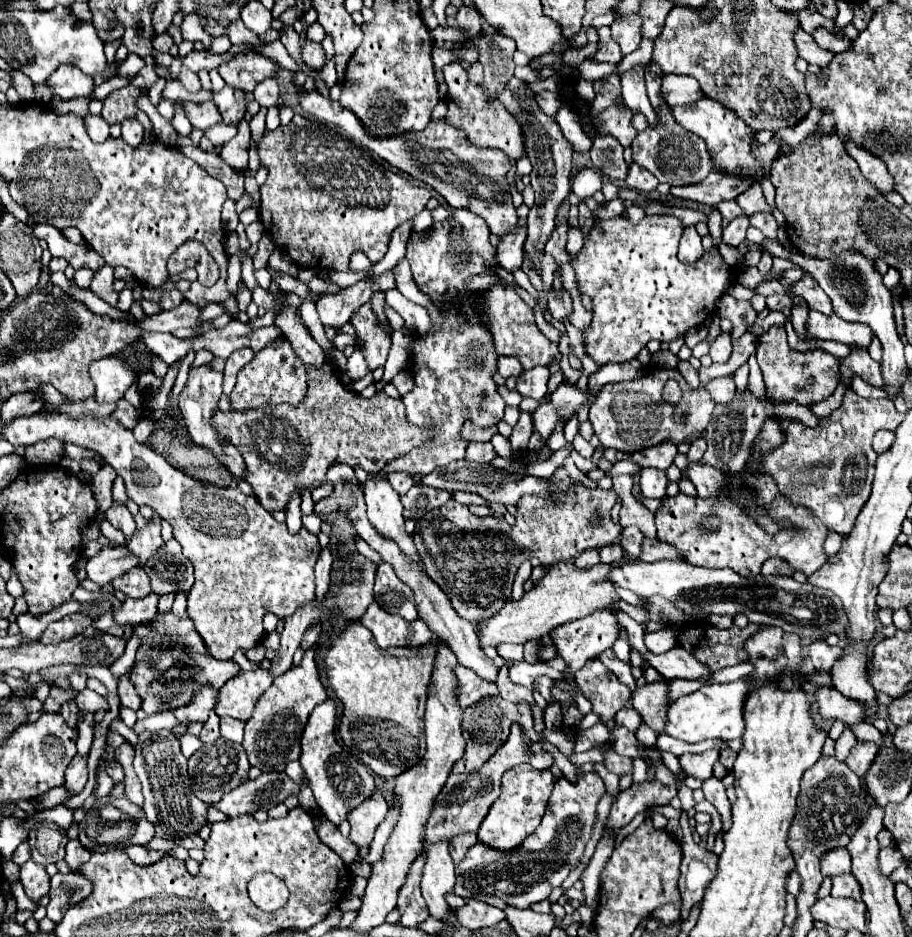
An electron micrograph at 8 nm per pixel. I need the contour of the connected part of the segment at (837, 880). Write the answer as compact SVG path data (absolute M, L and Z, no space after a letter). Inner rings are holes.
M854 875L832 877L832 897L852 897L856 901L862 899L862 887Z

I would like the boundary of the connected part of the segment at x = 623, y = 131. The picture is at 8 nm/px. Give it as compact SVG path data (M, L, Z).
M628 107L624 109L606 109L602 115L602 125L600 125L600 131L594 131L594 133L600 133L600 135L614 135L622 147L628 147L632 143L632 139L636 137L636 129L630 125L630 119L632 119L632 111Z

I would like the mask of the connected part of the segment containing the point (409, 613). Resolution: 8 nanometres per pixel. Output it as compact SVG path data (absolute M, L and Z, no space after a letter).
M380 563L376 569L376 581L374 581L374 601L388 613L400 615L406 621L418 619L416 601L412 589L402 583L390 563Z

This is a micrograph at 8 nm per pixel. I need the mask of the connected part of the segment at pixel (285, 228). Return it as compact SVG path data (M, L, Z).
M294 115L288 125L280 125L274 131L266 129L256 143L256 151L268 169L268 179L260 187L260 219L264 231L300 267L348 271L354 251L364 251L372 263L378 263L388 251L390 233L406 219L418 215L432 197L426 187L418 187L404 175L380 167L366 149L302 115Z

